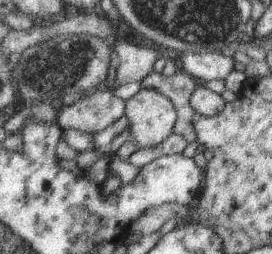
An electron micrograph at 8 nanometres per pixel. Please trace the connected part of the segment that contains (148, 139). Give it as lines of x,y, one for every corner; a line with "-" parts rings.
142,88
142,90
127,100
126,117
130,126
130,139
138,149
156,148
160,151
160,146
167,142
173,136
173,126
177,122
177,110
173,102
154,89

